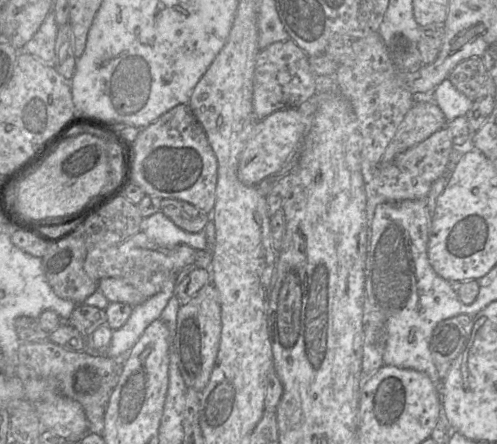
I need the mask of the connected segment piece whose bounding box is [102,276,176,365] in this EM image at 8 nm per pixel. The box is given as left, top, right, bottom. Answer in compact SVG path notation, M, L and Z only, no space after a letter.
M176 276L174 280L166 282L161 292L134 306L127 322L113 331L111 342L102 355L117 359L122 365L127 359L127 353L137 343L146 328L153 321L161 318L170 298L175 294L175 288Z

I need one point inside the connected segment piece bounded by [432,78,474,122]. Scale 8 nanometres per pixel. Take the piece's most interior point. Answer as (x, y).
(453, 103)

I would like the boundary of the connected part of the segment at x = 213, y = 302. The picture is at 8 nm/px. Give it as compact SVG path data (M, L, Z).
M210 281L187 304L180 306L177 315L172 350L188 388L202 392L207 386L219 351L221 330L220 297L217 288Z

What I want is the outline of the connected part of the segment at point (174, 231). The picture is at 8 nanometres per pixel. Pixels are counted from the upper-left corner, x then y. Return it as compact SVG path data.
M161 211L144 218L141 223L141 231L152 242L162 247L173 248L178 245L188 245L195 250L207 250L204 230L199 233L186 232Z

